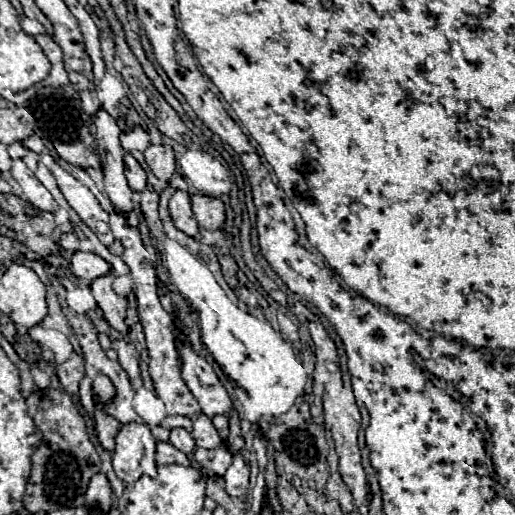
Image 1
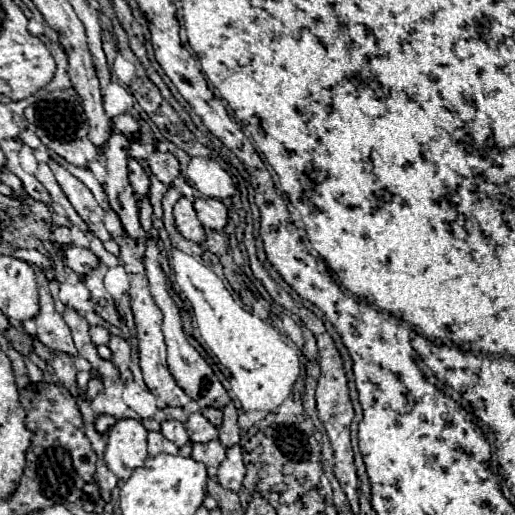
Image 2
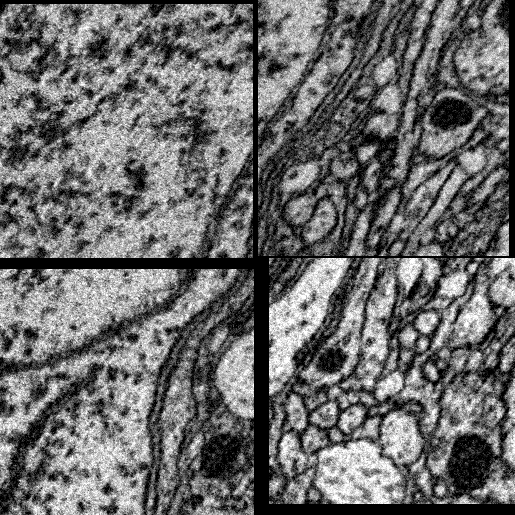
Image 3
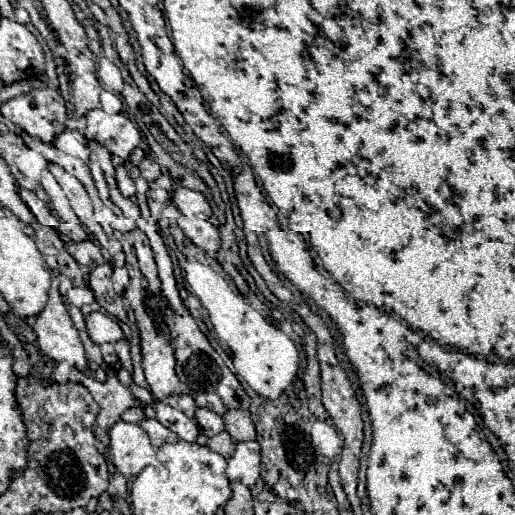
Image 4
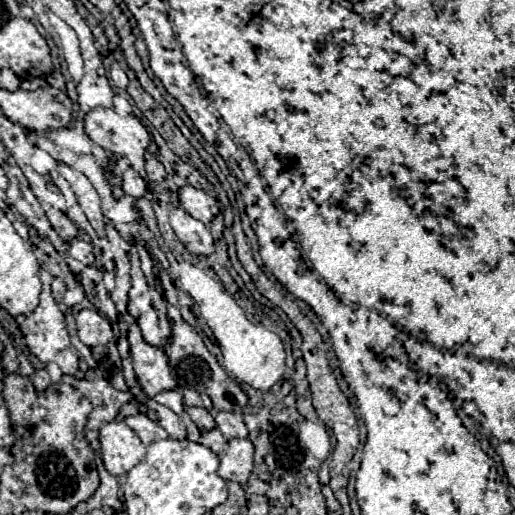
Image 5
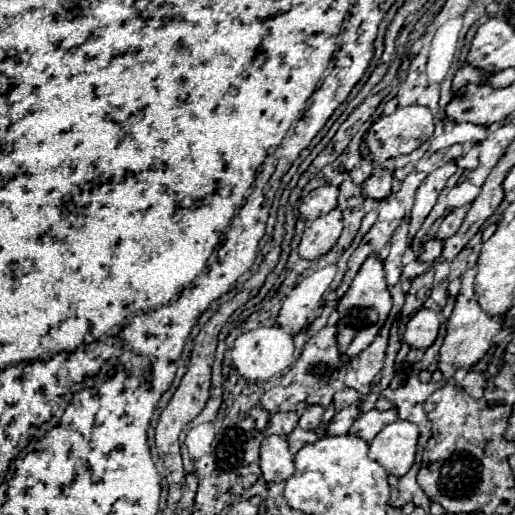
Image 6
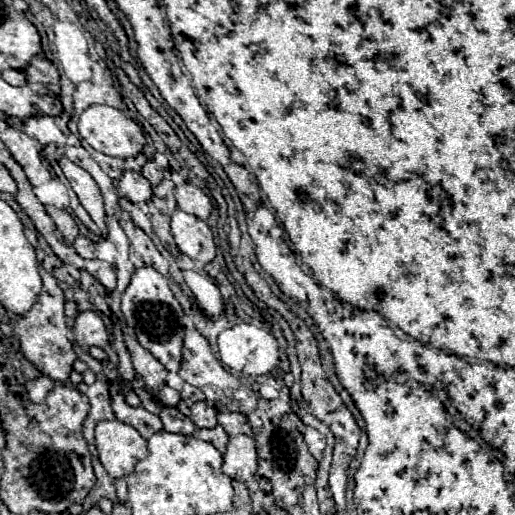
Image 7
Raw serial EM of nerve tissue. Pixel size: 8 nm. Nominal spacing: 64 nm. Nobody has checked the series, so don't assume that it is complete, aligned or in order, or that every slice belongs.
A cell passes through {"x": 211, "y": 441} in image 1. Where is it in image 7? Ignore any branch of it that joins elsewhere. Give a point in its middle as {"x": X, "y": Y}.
{"x": 206, "y": 417}

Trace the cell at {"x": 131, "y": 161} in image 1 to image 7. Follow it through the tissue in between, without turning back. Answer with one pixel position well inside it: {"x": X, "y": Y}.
{"x": 134, "y": 186}

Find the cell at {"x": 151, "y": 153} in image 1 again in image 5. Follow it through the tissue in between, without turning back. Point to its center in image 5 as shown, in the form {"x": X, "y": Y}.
{"x": 155, "y": 171}

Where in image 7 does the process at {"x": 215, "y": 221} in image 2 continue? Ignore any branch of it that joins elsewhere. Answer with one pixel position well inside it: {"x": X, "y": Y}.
{"x": 192, "y": 199}

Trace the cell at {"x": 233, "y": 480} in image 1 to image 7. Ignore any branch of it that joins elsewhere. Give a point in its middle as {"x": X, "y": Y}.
{"x": 241, "y": 459}

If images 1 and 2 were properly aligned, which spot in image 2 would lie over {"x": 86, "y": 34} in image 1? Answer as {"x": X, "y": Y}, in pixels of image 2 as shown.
{"x": 92, "y": 39}

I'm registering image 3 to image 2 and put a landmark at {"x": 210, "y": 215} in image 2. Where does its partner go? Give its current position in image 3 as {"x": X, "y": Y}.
{"x": 297, "y": 213}

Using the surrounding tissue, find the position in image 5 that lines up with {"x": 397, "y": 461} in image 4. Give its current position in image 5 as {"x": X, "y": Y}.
{"x": 388, "y": 461}

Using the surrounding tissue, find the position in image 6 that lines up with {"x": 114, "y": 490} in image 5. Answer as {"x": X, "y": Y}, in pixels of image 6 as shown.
{"x": 400, "y": 490}

